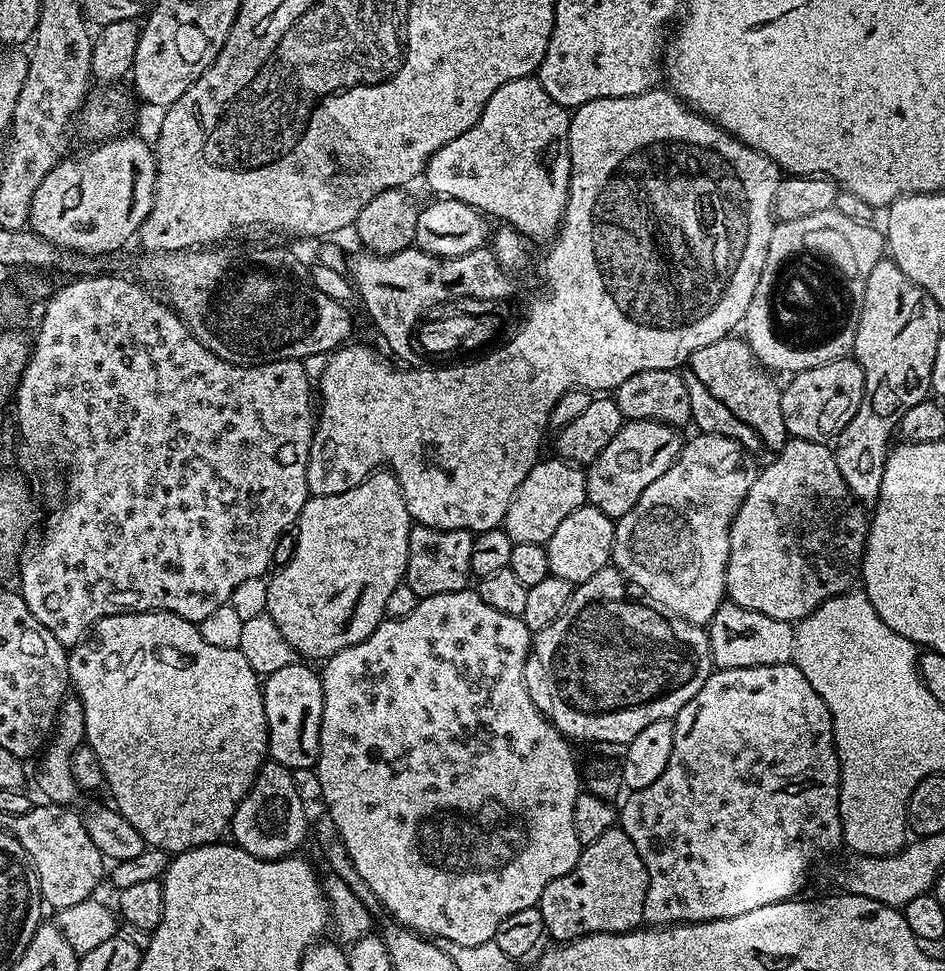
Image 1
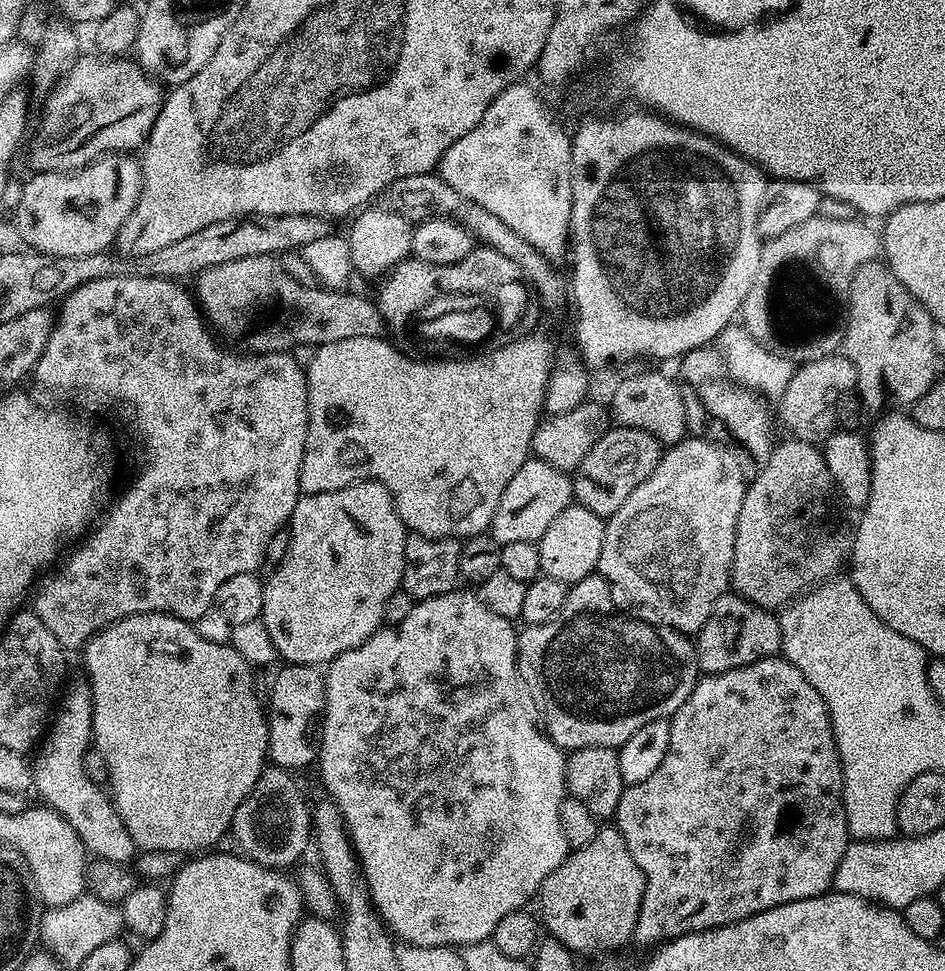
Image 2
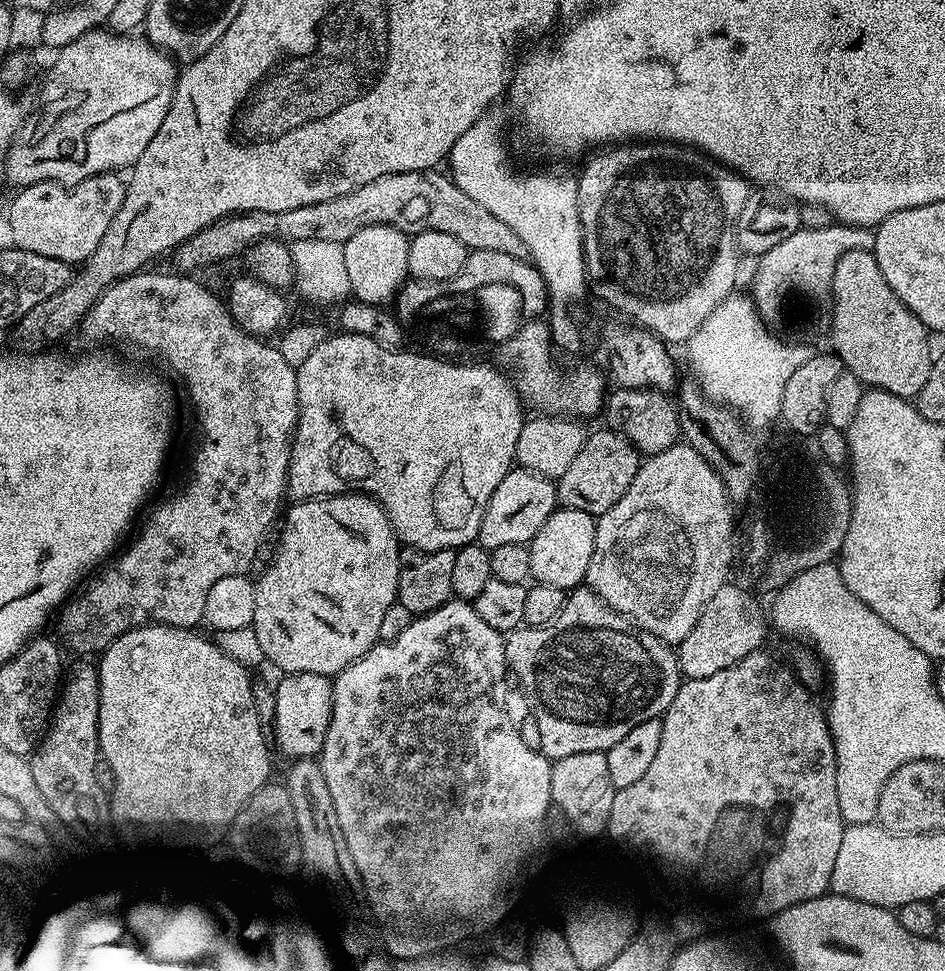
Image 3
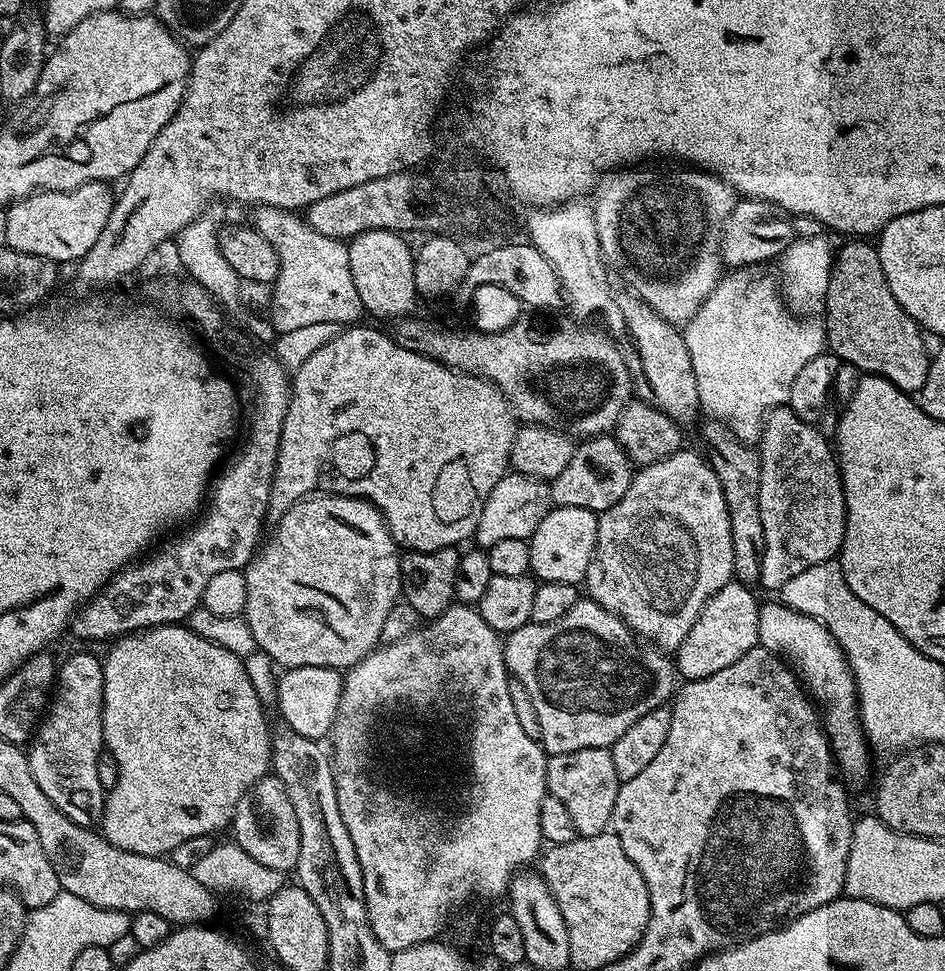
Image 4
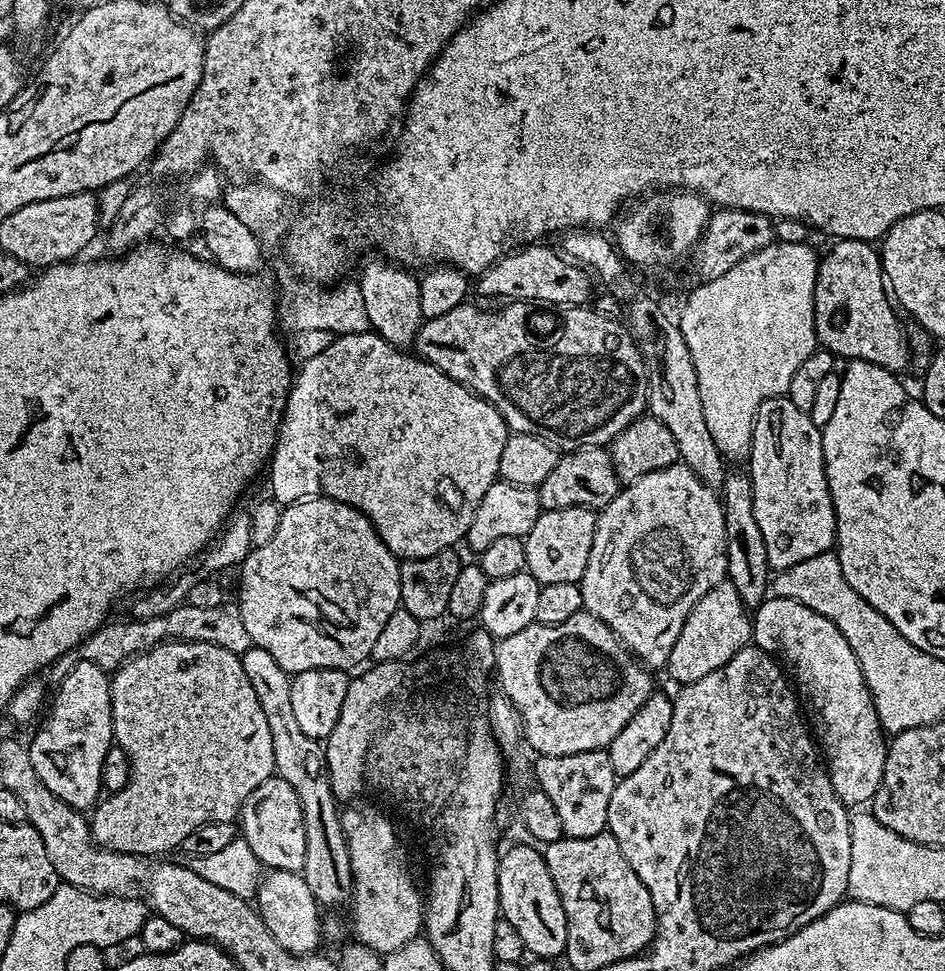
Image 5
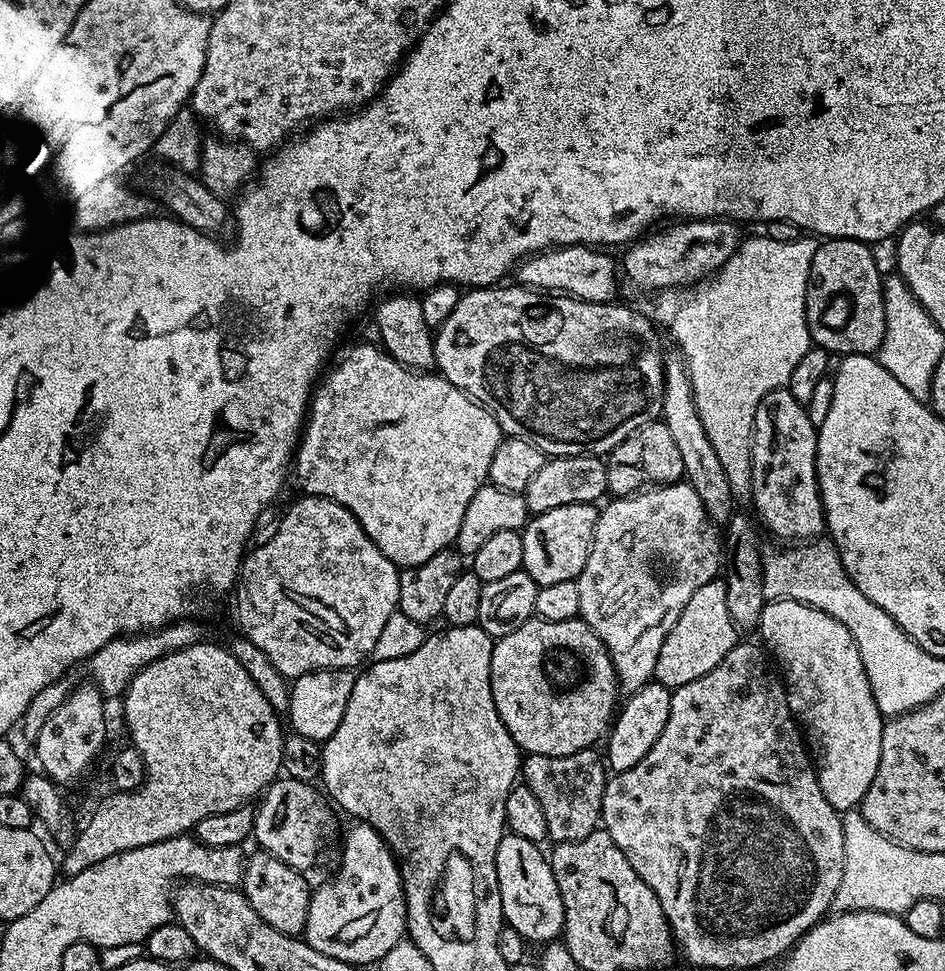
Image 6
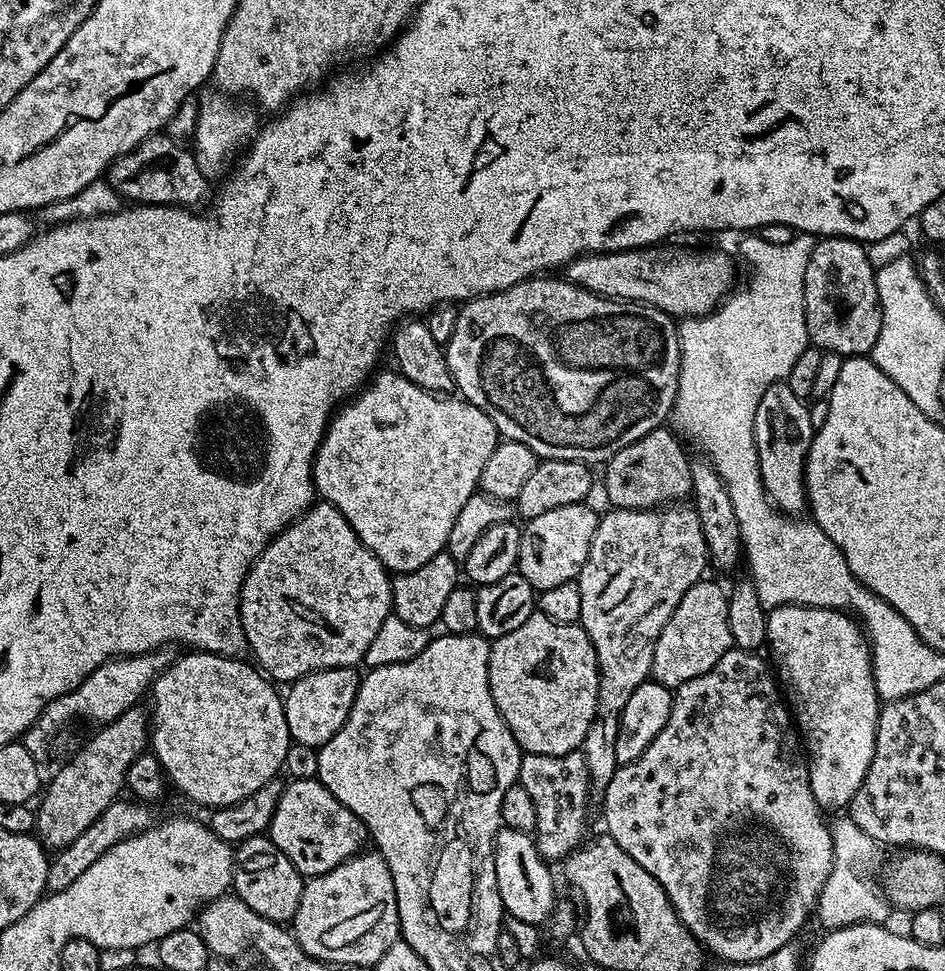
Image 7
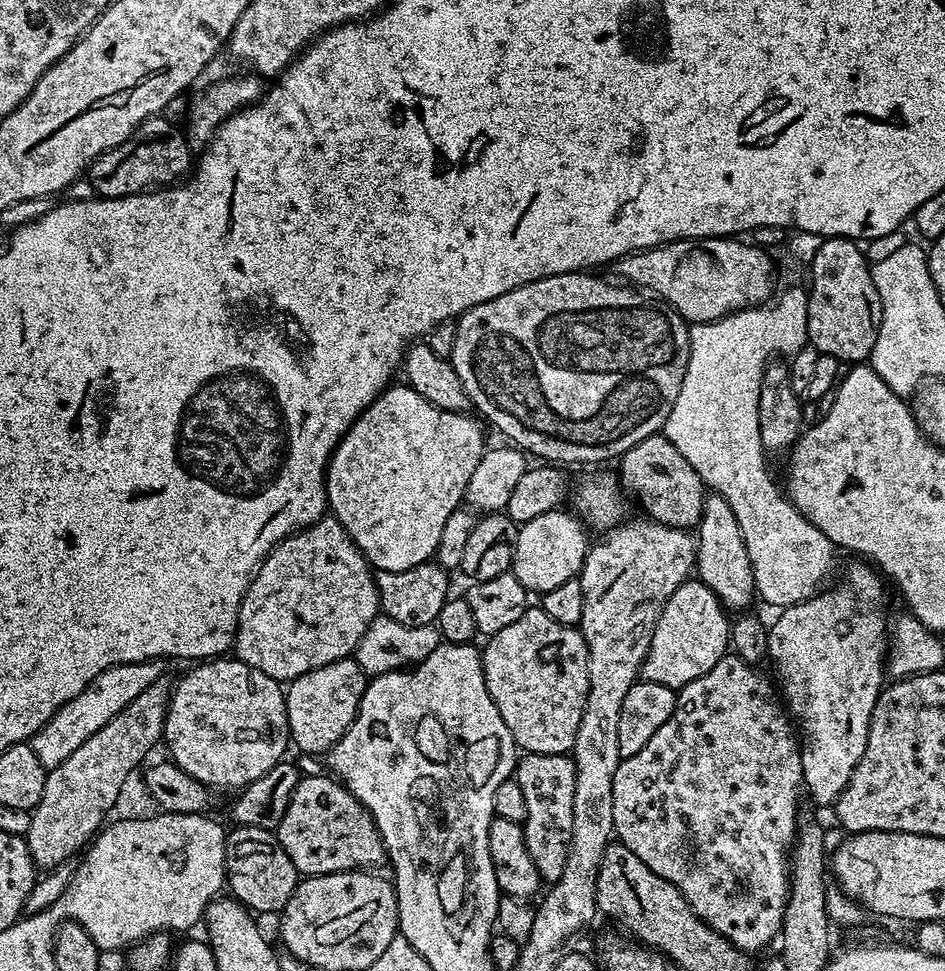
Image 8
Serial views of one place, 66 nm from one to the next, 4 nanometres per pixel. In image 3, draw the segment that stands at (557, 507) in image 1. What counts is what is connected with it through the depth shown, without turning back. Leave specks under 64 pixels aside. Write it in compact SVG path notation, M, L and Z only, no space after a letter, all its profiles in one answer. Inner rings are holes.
M514 466L498 482L480 523L479 543L491 550L506 544L528 544L558 507L558 488L549 477L523 466Z

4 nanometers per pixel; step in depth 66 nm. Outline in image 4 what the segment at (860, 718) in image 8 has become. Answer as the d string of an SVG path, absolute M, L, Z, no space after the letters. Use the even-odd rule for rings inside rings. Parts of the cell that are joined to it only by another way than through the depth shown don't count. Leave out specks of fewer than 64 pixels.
M760 604L758 614L759 647L790 662L797 677L802 681L809 697L822 713L822 723L832 745L832 754L839 771L845 777L860 776L868 768L870 745L860 723L860 705L856 699L856 683L844 651L820 620L787 608L785 604Z

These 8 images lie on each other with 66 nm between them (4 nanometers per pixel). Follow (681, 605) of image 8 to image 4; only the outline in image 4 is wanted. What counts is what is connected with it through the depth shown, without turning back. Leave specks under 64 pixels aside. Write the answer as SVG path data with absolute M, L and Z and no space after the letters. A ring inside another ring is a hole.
M733 578L708 597L704 609L698 614L694 626L686 634L686 638L674 652L674 668L684 675L685 681L706 678L742 658L751 648L760 642L758 634L758 614L760 604L751 587L741 584Z

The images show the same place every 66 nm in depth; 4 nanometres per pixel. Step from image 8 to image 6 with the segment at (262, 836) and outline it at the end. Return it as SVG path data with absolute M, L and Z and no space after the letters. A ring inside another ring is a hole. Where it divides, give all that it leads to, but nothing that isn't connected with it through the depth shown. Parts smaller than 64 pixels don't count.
M256 850L244 861L242 891L263 922L268 922L282 934L299 937L306 926L310 895L310 884L304 881L304 876L303 871L286 866L286 862L274 858L269 852Z

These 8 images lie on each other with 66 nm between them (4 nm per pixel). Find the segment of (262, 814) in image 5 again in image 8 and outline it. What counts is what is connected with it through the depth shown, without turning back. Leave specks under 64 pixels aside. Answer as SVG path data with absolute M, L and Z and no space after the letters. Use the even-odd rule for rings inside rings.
M328 774L301 775L274 831L301 877L376 870L386 860L384 843L378 834L378 826L374 826L374 818L358 798Z

